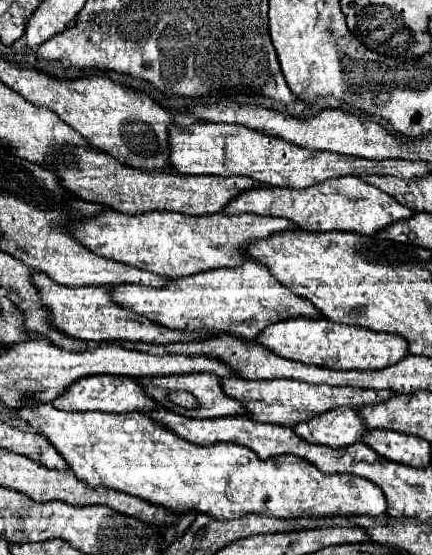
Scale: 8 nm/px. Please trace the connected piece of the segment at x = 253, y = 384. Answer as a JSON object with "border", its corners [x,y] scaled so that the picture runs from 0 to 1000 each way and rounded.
{"border":[[[525,679],[512,683],[516,705],[549,723],[558,723],[581,755],[604,759],[604,762],[641,762],[641,766],[664,766],[678,769],[683,762],[715,759],[720,751],[734,751],[743,744],[757,744],[780,733],[840,733],[840,730],[863,730],[863,726],[887,726],[905,719],[914,708],[910,705],[859,705],[859,701],[831,701],[831,697],[766,697],[766,694],[715,694],[715,690],[692,690],[678,683],[627,683],[627,686],[581,686],[581,683],[558,683],[558,679]]]}

